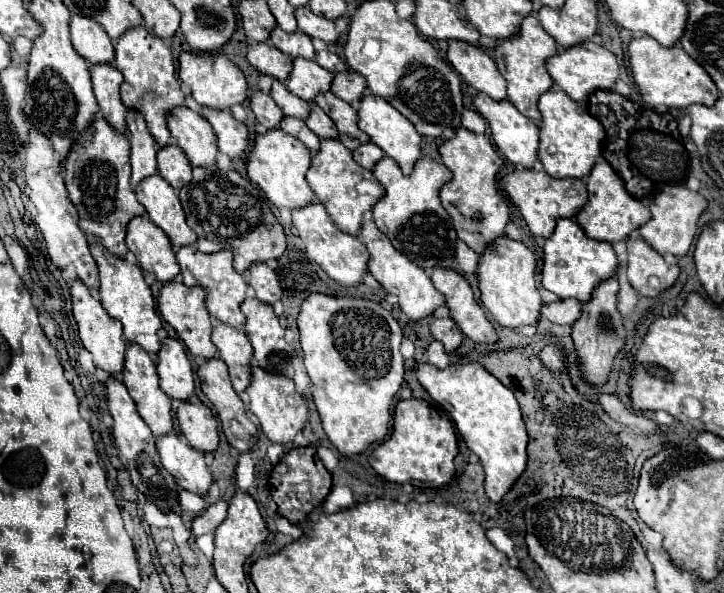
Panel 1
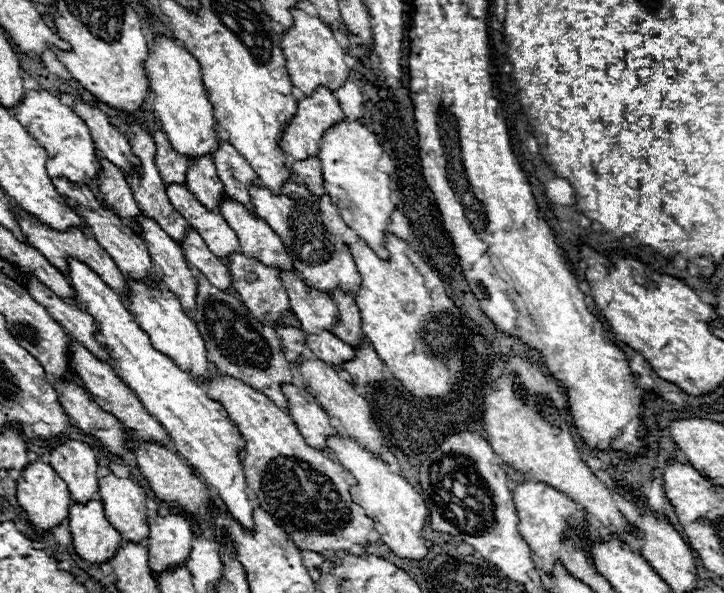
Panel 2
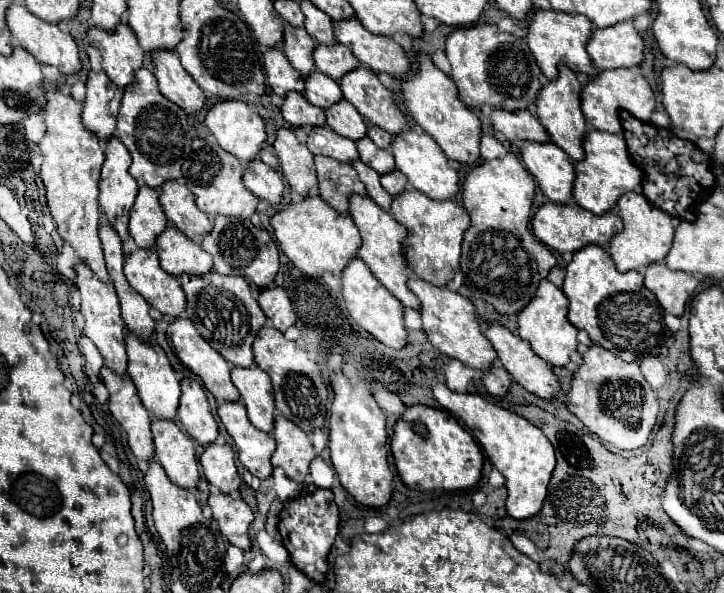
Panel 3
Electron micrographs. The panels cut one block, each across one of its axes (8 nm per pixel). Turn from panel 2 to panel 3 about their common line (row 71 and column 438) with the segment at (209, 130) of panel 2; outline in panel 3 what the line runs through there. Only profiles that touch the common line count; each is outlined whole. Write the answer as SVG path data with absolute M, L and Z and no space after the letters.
M404 130L394 136L390 152L396 160L396 168L408 178L408 184L424 192L428 198L446 200L458 192L458 172L450 168L446 154L430 134L418 130Z

